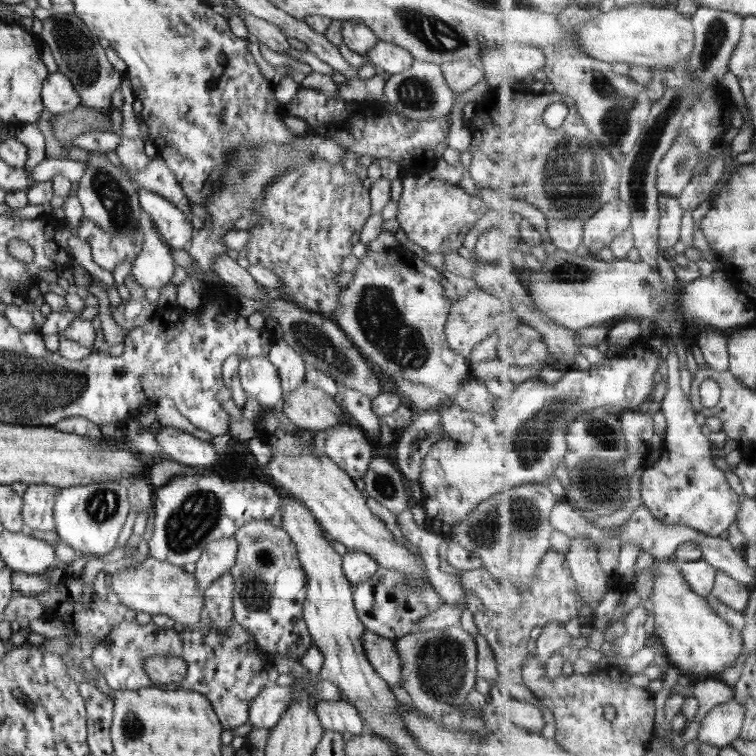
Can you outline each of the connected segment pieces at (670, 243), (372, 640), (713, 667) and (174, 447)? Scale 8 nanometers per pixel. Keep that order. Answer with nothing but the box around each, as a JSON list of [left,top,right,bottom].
[[661,193,686,249],[363,629,402,688],[652,558,748,681],[154,424,217,470]]

